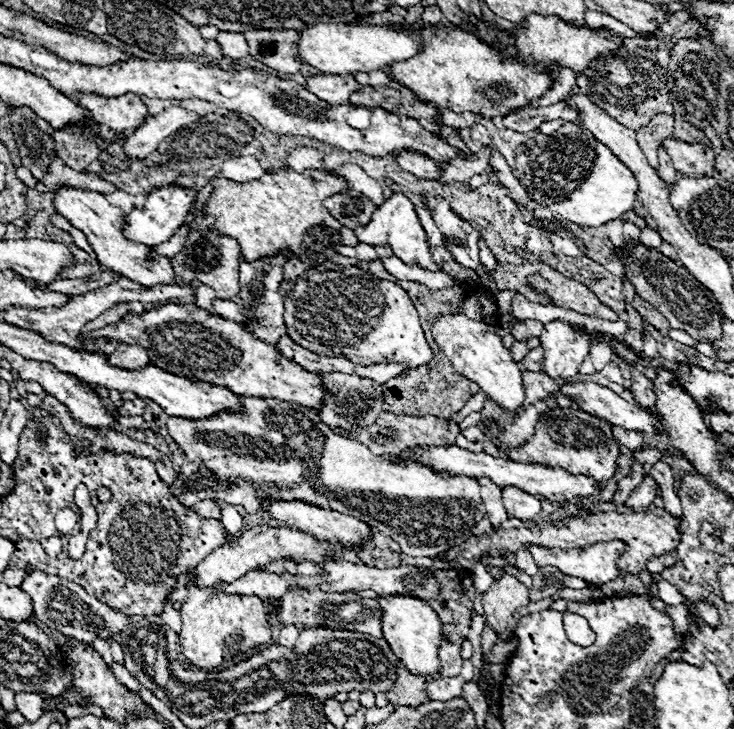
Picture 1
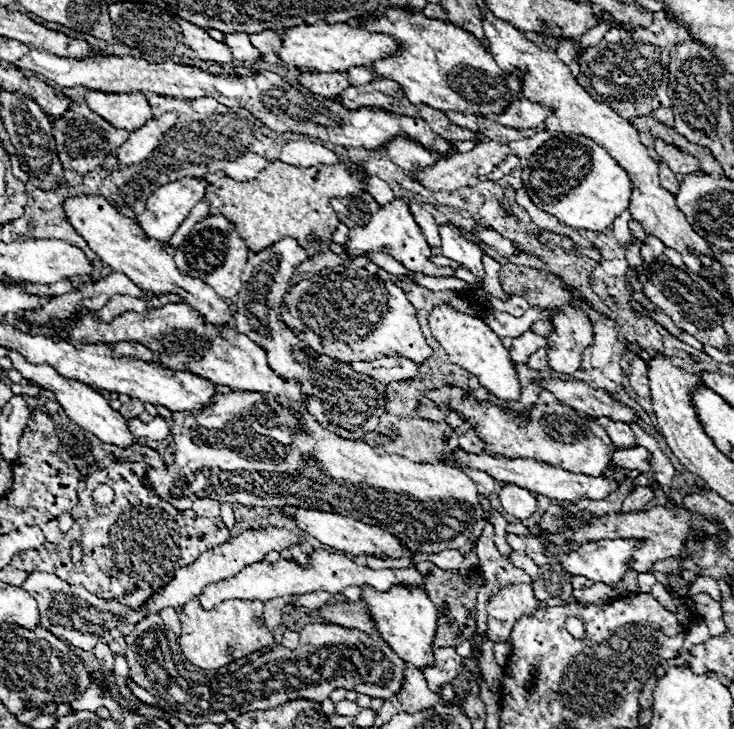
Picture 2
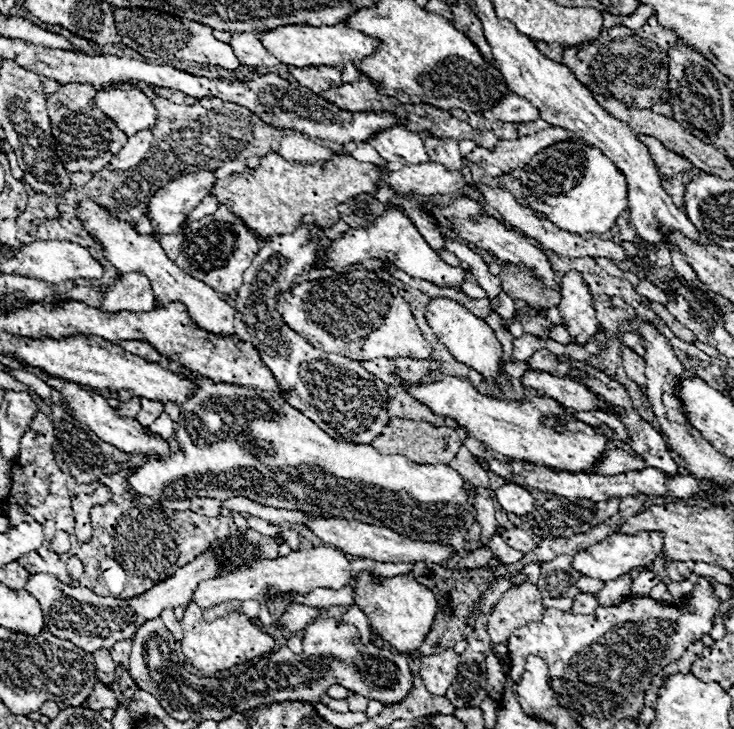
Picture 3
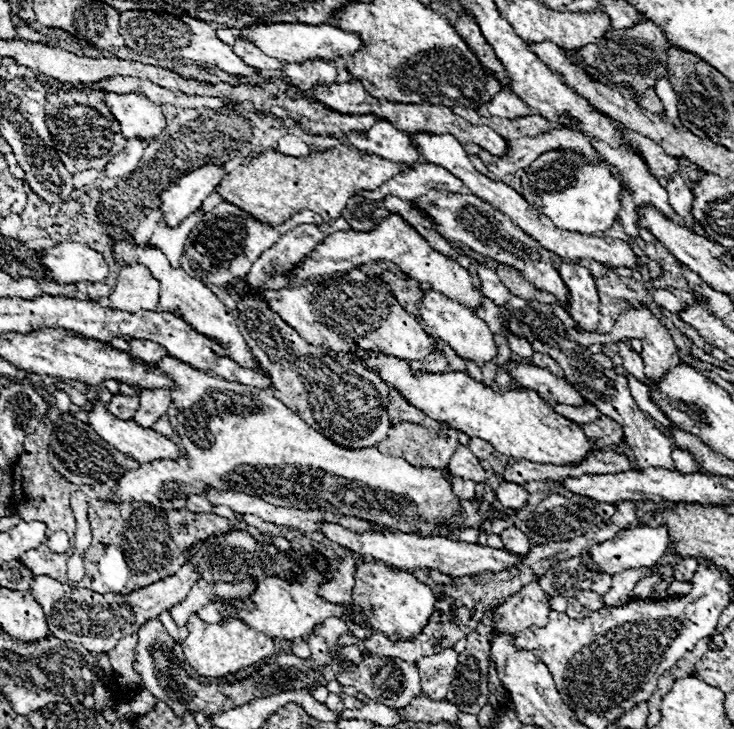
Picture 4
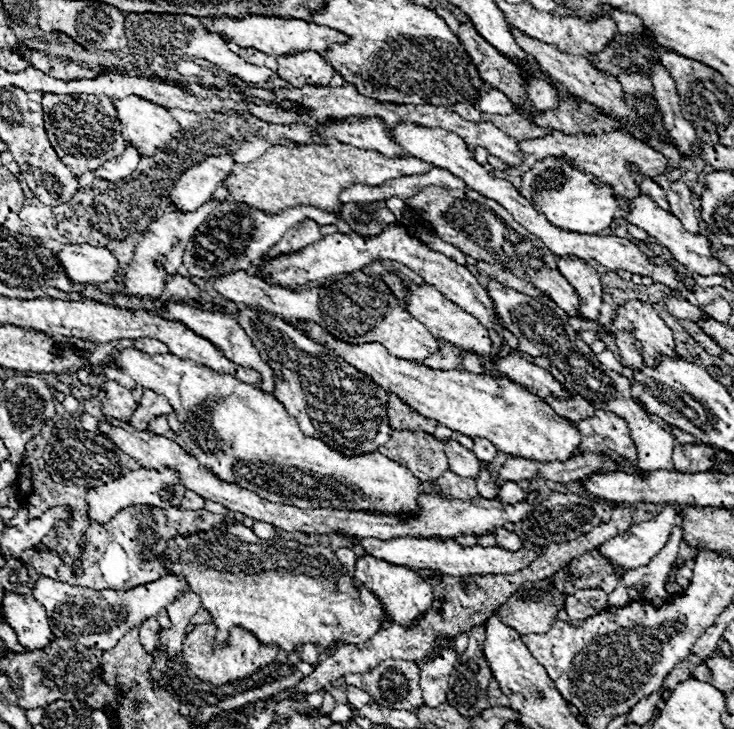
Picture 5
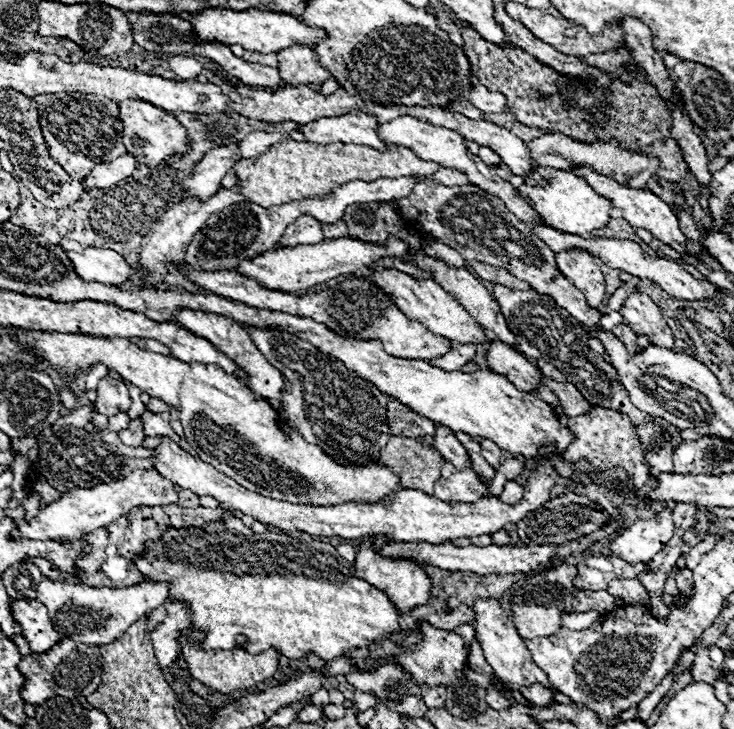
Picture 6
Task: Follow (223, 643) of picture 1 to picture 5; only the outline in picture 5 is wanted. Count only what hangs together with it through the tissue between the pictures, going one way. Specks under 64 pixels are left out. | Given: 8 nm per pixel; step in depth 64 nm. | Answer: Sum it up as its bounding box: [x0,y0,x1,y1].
[182,624,276,686]

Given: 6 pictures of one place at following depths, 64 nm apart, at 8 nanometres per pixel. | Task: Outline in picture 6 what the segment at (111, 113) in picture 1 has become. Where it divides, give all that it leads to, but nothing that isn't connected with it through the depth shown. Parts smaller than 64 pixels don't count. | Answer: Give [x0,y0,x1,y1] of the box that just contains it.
[118,100,188,168]

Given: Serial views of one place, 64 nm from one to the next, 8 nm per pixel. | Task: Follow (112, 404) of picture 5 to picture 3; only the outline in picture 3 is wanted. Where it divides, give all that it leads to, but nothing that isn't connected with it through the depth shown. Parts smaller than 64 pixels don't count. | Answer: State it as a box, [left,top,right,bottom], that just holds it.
[116,396,142,418]

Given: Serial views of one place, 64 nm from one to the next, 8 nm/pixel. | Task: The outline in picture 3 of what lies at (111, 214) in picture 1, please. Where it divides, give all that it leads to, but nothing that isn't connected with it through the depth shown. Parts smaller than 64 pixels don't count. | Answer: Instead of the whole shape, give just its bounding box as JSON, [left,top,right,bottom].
[76,200,236,336]

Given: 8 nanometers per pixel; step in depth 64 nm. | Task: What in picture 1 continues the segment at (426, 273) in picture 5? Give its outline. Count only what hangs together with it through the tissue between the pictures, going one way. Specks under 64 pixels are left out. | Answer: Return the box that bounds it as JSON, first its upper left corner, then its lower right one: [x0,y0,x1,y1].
[356,192,442,272]

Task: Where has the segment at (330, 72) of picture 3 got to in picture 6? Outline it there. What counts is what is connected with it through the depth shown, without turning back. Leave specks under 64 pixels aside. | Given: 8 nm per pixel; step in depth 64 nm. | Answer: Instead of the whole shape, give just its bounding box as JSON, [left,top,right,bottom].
[278,46,332,86]

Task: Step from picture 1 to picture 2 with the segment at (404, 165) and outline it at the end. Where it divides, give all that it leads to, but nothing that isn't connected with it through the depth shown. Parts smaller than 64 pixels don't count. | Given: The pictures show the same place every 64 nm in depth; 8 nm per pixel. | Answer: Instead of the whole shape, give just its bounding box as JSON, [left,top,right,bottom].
[382,136,436,170]

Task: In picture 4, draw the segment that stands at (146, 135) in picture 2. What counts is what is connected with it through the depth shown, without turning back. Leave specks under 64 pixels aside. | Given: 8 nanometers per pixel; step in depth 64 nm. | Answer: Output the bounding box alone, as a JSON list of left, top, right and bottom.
[104,138,148,178]

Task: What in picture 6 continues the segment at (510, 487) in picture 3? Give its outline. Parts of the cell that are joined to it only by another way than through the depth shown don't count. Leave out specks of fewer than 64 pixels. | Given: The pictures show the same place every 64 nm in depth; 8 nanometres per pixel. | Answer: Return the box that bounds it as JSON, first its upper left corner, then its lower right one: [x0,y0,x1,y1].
[500,480,522,504]

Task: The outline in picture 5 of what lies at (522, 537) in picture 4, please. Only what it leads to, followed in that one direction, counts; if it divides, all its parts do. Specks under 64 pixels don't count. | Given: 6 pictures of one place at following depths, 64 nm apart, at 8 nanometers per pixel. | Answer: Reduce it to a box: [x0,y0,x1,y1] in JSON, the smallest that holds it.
[496,528,524,550]

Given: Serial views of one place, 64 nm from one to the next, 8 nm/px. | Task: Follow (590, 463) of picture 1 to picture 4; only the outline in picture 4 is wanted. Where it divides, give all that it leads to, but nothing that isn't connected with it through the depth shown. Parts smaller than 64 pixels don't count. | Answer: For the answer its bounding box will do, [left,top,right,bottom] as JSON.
[354,356,594,466]

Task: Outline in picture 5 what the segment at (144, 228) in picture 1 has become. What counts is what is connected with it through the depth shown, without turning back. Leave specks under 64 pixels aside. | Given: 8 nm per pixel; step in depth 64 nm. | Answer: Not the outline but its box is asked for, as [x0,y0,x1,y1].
[170,154,234,212]

